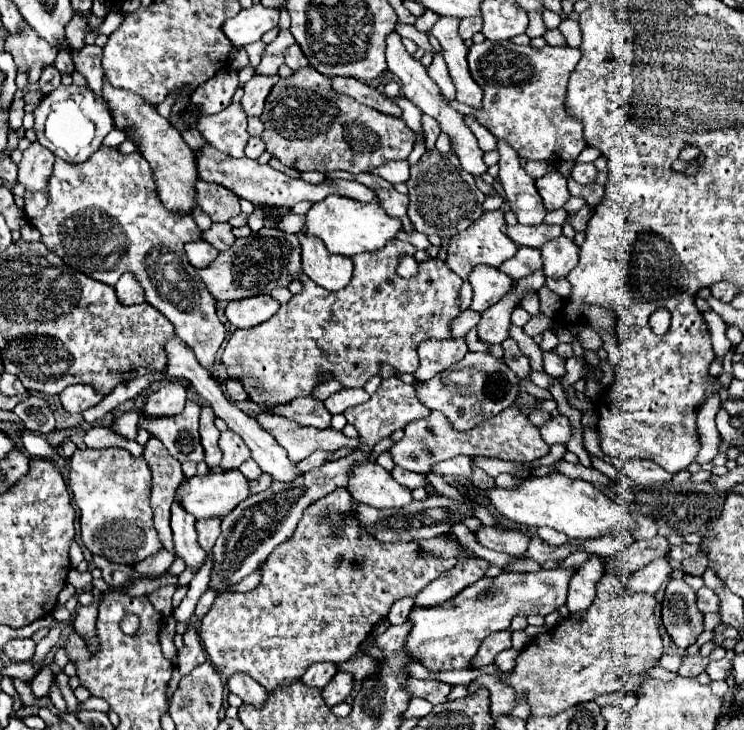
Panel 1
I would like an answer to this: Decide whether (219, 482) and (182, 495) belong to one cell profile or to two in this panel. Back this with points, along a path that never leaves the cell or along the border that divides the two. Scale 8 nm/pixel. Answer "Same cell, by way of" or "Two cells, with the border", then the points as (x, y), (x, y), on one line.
Same cell, by way of (200, 493)

